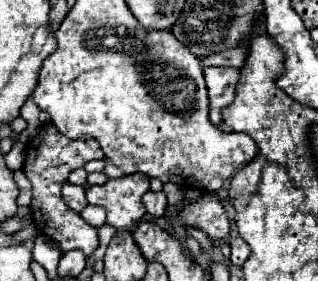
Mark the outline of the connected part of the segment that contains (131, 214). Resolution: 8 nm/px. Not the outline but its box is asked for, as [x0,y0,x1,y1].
[87,173,149,231]

